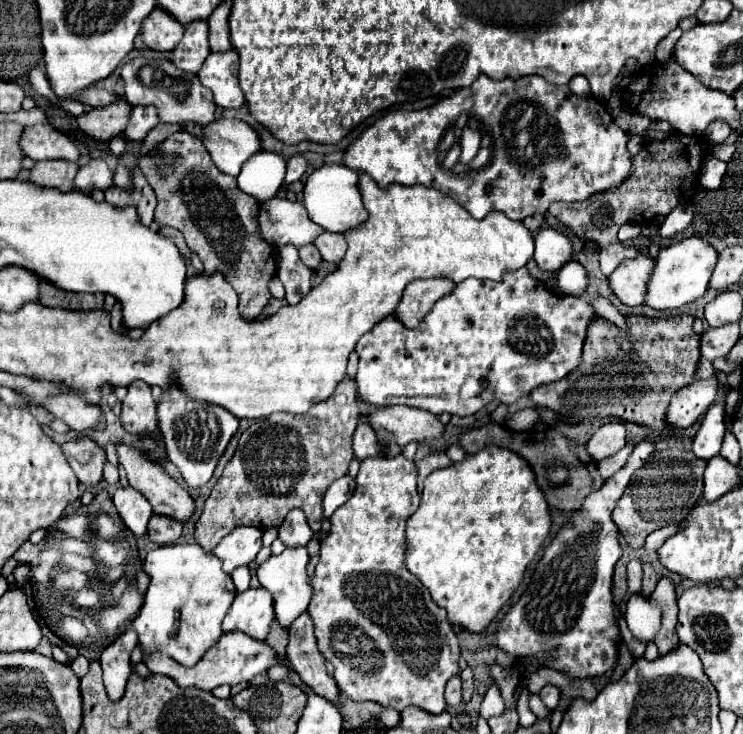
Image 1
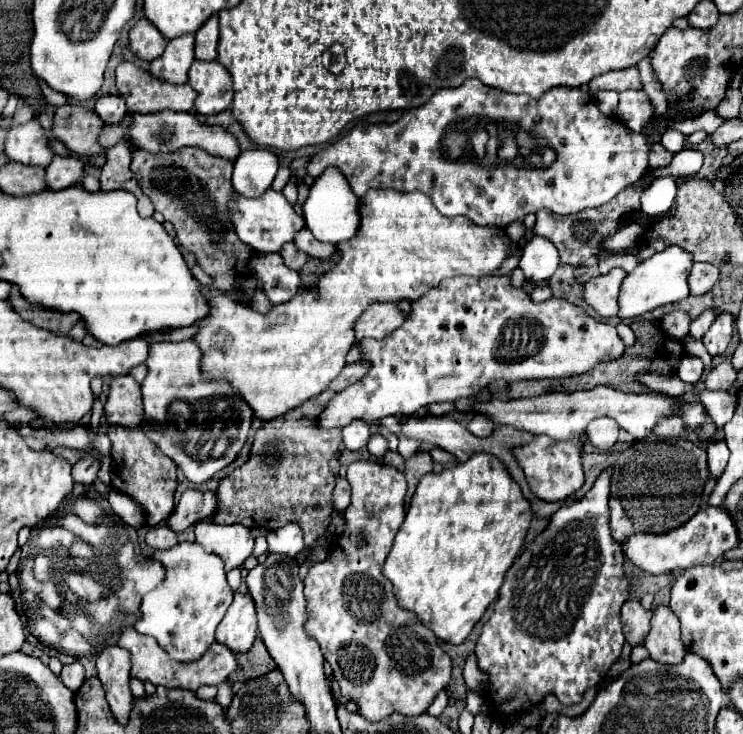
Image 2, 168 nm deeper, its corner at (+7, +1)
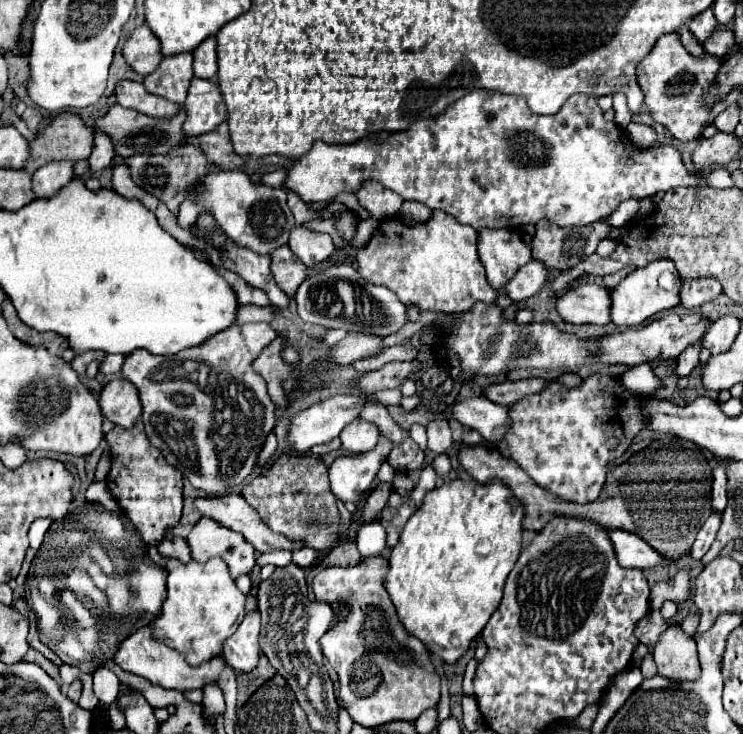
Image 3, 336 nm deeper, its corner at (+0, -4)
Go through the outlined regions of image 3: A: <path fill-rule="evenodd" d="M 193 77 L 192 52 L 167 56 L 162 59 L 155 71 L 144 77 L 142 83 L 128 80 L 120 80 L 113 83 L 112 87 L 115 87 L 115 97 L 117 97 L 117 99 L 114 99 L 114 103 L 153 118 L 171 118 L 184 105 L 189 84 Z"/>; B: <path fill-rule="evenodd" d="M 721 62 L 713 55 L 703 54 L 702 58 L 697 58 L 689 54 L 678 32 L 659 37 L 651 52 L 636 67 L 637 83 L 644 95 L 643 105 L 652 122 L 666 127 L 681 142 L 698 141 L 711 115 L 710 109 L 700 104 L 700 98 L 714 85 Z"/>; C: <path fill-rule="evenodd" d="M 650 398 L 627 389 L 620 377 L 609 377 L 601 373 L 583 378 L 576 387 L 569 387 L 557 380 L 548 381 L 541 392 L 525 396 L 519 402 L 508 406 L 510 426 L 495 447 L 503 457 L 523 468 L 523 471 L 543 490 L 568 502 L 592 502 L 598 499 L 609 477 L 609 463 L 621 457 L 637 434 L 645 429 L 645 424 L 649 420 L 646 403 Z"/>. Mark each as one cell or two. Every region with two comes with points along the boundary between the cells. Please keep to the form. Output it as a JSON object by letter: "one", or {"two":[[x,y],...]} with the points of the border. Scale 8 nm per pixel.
{"A":{"two":[[142,83],[148,92],[176,102],[180,106]]},"B":"one","C":"one"}

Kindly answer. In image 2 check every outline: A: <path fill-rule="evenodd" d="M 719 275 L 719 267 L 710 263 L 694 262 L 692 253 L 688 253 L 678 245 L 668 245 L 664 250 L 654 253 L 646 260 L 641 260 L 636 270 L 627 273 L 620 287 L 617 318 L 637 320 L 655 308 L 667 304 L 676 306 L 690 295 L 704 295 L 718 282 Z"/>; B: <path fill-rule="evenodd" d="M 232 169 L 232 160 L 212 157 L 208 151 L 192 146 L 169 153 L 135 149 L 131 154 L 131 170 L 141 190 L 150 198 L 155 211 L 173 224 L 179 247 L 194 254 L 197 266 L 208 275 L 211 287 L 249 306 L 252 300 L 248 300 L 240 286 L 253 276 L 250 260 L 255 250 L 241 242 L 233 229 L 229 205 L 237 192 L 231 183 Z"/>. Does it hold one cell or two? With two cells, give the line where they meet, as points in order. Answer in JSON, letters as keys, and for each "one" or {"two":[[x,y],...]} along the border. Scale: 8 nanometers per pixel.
{"A":{"two":[[695,262],[691,266],[687,277],[690,294]]},"B":"one"}

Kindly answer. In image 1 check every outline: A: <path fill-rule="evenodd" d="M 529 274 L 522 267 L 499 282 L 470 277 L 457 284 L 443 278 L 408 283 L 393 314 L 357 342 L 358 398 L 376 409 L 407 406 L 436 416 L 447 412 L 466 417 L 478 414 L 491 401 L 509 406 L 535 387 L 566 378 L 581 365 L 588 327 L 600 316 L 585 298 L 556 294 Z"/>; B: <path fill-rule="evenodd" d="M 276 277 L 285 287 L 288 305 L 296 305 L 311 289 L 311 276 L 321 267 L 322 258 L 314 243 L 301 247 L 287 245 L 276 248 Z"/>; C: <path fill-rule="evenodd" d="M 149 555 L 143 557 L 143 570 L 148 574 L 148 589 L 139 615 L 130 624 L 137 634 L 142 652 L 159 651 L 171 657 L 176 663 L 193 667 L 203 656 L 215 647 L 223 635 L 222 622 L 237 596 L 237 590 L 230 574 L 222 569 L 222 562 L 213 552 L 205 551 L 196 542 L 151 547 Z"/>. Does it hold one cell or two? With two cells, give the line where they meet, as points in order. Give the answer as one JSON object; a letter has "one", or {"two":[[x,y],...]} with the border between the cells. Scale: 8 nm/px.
{"A":{"two":[[456,284],[430,308],[414,328],[405,326],[392,314]]},"B":{"two":[[298,248],[297,252],[300,260],[314,270]]},"C":"one"}

